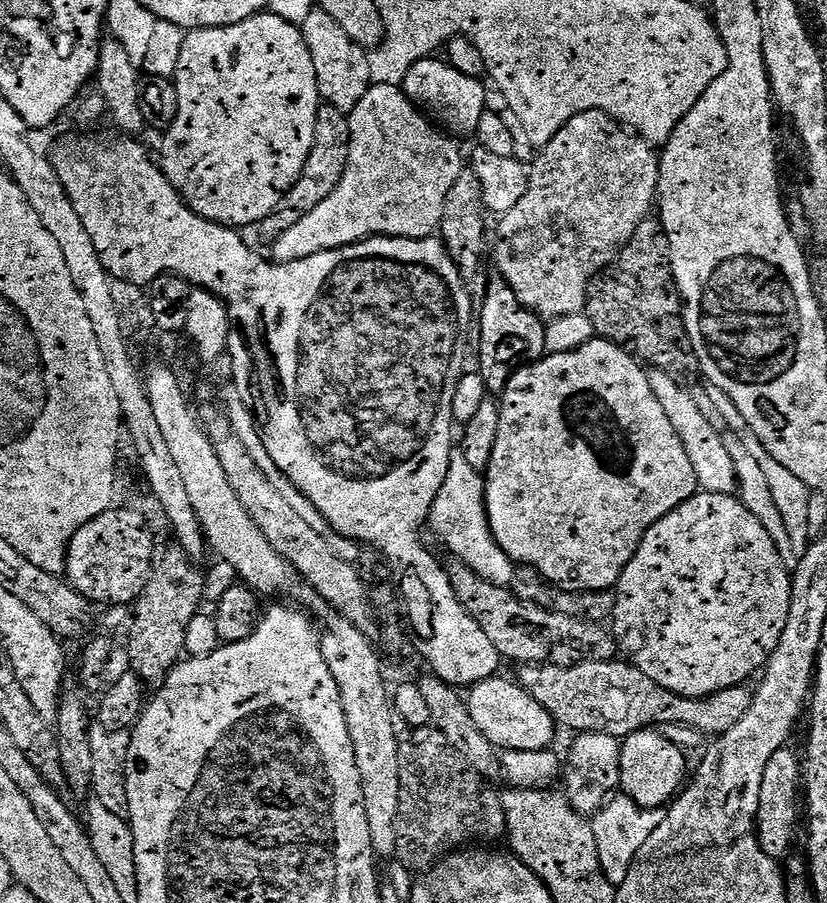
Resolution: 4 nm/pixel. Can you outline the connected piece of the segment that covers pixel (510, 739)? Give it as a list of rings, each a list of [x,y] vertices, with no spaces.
[[[493,678],[471,685],[466,703],[470,718],[486,734],[486,738],[497,749],[510,751],[542,751],[553,747],[552,739],[558,733],[558,725],[552,715],[542,707],[515,679]]]

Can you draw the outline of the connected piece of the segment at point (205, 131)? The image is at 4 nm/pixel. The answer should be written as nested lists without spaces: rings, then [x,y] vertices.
[[[265,10],[238,22],[234,26],[221,28],[192,28],[184,47],[182,63],[184,81],[184,113],[179,124],[175,125],[172,136],[172,156],[170,163],[177,179],[194,198],[198,214],[216,224],[227,224],[229,228],[244,230],[244,227],[255,226],[264,220],[282,202],[284,195],[296,184],[296,179],[306,166],[306,158],[314,142],[314,122],[321,106],[318,90],[318,74],[314,70],[314,58],[310,58],[310,46],[306,46],[303,31],[297,25],[278,18],[270,10]]]

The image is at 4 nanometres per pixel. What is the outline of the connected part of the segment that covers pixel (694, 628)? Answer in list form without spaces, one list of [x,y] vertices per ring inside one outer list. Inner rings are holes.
[[[697,491],[686,502],[682,502],[670,514],[666,514],[642,538],[634,558],[622,570],[622,578],[614,589],[616,609],[610,621],[611,631],[616,637],[619,651],[631,663],[636,665],[646,678],[654,678],[658,686],[683,696],[709,696],[726,688],[737,688],[748,682],[752,675],[759,673],[767,665],[772,652],[782,638],[782,630],[786,628],[786,618],[790,618],[790,598],[792,597],[792,574],[789,565],[784,565],[785,553],[774,546],[774,538],[766,534],[762,522],[746,510],[746,506],[735,495],[714,494],[713,492]]]

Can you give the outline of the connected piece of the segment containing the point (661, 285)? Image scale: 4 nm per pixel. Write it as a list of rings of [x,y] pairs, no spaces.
[[[659,208],[640,216],[611,260],[588,288],[586,315],[593,323],[595,335],[619,344],[676,380],[695,381],[695,376],[701,375],[703,360],[689,327],[688,300],[676,274],[671,232]]]

